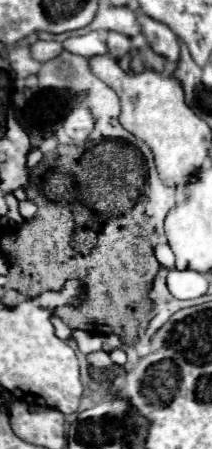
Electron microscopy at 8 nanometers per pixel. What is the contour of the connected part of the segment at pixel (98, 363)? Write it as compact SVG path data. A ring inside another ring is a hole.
M107 352L89 354L87 360L89 360L89 364L95 366L95 368L107 368L107 366L111 366L111 360L109 360L109 354L107 354Z

